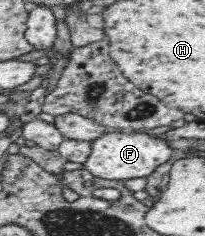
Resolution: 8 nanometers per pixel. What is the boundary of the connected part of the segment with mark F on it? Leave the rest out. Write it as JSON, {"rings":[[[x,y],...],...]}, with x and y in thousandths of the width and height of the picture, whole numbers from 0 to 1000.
{"rings":[[[634,555],[595,568],[541,559],[449,597],[444,648],[400,708],[454,754],[610,771],[727,750],[766,708],[805,699],[834,674],[834,648],[844,636],[805,610],[805,593],[766,593],[732,572]]]}

